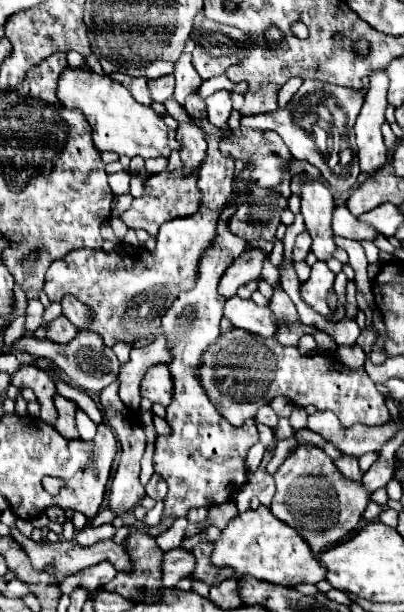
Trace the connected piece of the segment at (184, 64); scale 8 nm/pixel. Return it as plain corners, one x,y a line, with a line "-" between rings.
183,53
177,61
177,67
173,71
173,77
175,77
175,99
183,105
185,103
185,97
199,89
199,85
203,83
203,79
199,77
199,73
195,71
193,63
191,63
191,55
189,53

